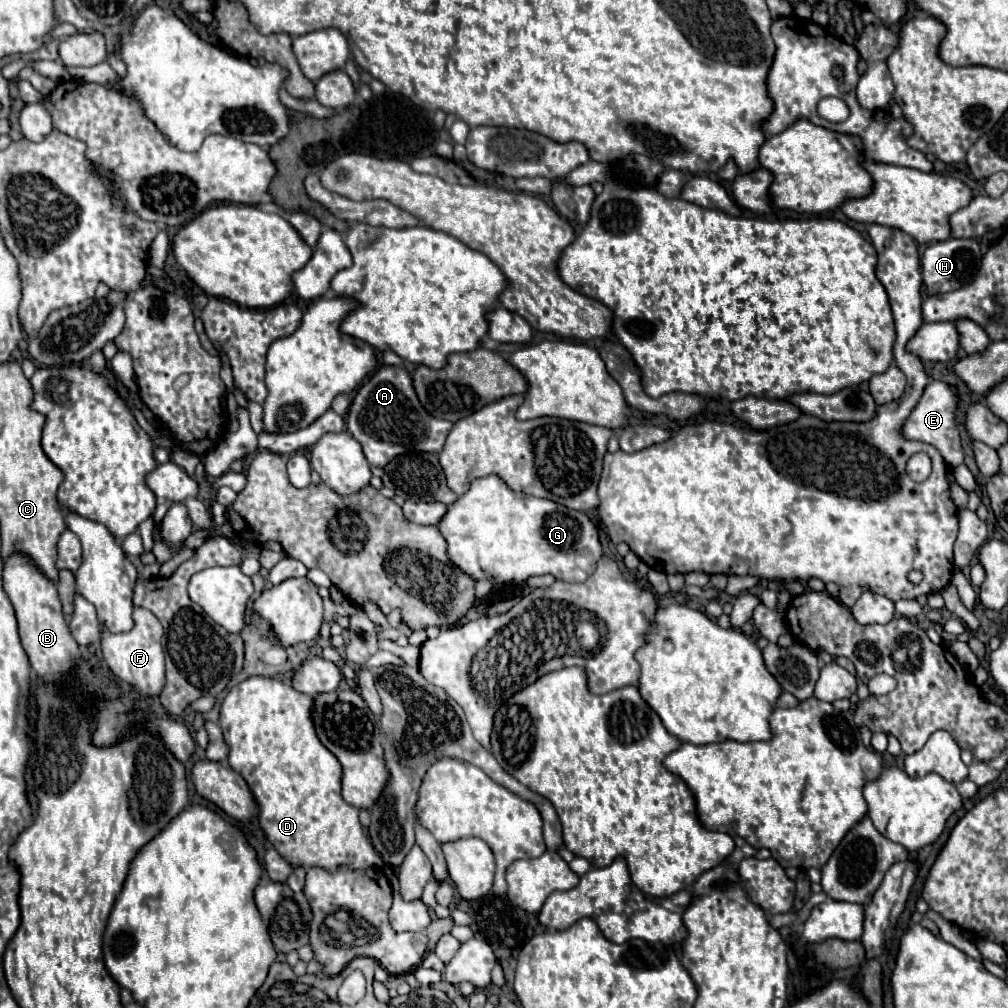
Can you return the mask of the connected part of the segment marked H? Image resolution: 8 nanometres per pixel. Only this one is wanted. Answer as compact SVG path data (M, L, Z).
M944 240L928 246L922 256L922 278L928 294L944 294L974 282L982 264L982 252L976 240Z

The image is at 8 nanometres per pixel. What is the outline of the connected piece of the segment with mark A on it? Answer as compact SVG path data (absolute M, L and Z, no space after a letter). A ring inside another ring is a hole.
M380 366L356 392L352 406L346 416L346 430L360 442L366 460L372 466L386 466L394 456L416 450L416 452L440 452L444 446L444 440L452 428L452 422L448 420L438 420L432 418L418 402L414 388L412 388L412 378L402 366Z

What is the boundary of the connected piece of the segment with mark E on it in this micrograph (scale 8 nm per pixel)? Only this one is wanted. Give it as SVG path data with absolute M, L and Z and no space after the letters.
M934 380L924 388L924 394L920 396L918 404L914 406L914 410L910 412L910 416L904 420L902 426L902 436L908 440L918 440L918 442L926 442L932 444L942 458L946 460L946 464L950 468L956 468L964 462L964 454L962 454L962 446L960 446L960 432L954 424L954 410L956 410L956 390L952 386L948 386L946 382Z

